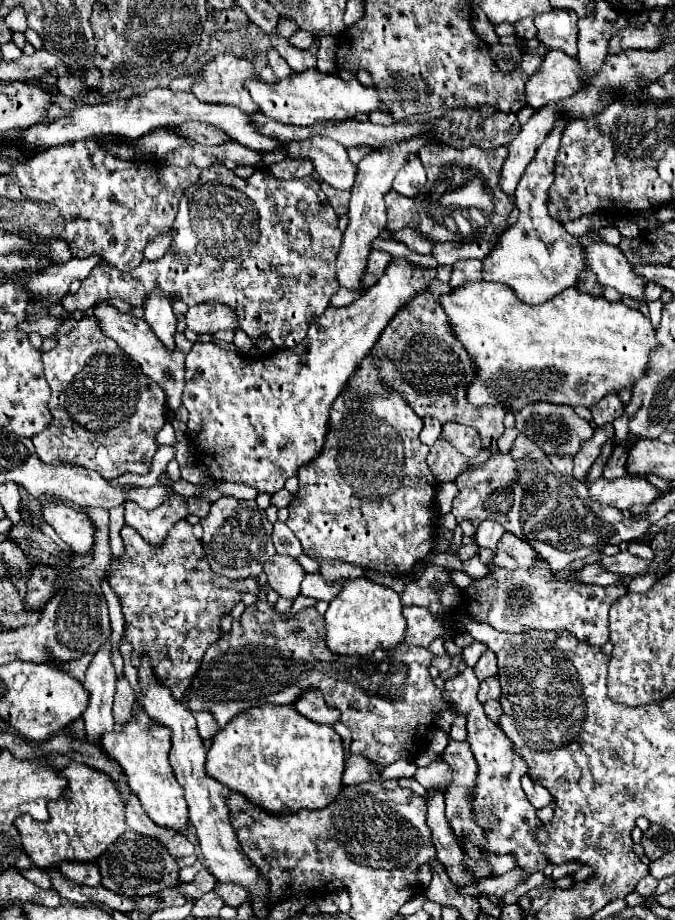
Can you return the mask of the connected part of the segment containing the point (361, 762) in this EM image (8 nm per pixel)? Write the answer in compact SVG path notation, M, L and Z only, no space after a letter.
M348 756L346 758L346 770L344 770L344 776L342 776L342 782L346 786L352 786L352 784L360 784L360 782L366 782L366 780L372 780L378 772L378 766L376 768L370 768L370 762L366 758L360 758L360 756Z

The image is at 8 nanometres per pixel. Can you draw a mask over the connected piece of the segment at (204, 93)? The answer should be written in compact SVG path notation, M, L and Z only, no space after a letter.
M232 52L218 54L214 60L202 66L202 78L196 82L192 92L200 102L230 104L238 106L246 114L260 112L260 106L250 98L244 88L246 80L256 80L254 64Z

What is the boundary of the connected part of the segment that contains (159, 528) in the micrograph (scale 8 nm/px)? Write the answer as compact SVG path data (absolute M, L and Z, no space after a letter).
M174 494L170 500L166 500L160 508L156 510L144 510L136 502L126 502L126 524L136 528L142 538L148 538L152 544L160 544L168 530L182 518L188 516L184 498Z

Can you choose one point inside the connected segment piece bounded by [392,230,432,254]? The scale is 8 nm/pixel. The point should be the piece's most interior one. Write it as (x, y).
(417, 242)

